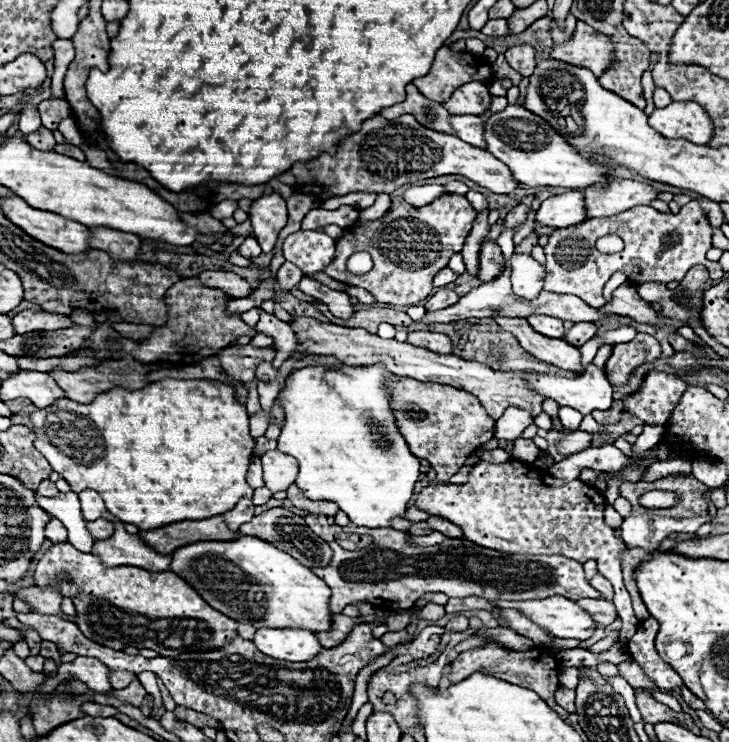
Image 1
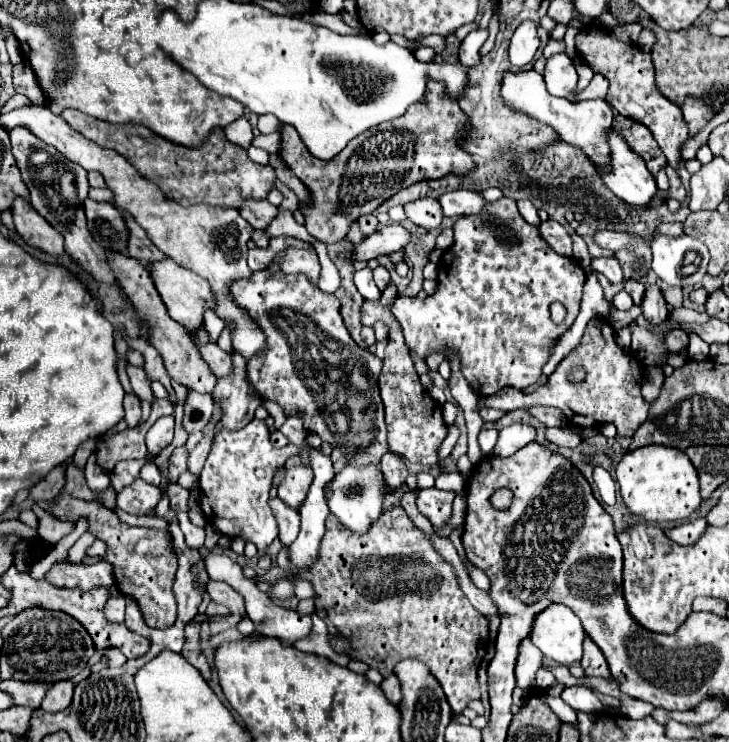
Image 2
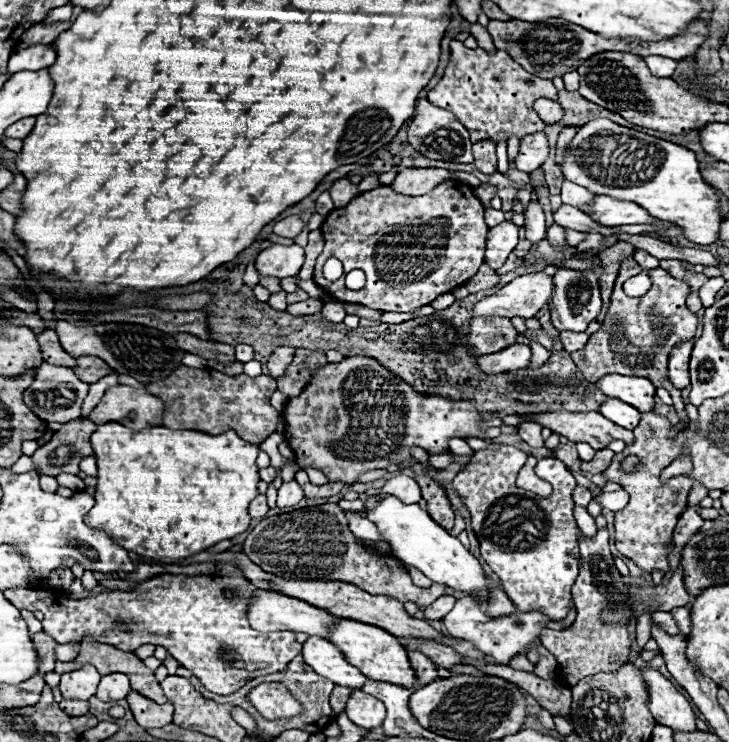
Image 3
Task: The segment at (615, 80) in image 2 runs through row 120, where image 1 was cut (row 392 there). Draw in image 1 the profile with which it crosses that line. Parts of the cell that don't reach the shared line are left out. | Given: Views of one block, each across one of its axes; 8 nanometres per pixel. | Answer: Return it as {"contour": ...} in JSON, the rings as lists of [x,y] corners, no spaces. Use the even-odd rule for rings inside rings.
{"contour":[[[652,370],[646,376],[644,386],[622,400],[624,410],[628,414],[636,414],[648,426],[662,426],[668,422],[668,416],[672,414],[676,402],[680,402],[686,388],[688,384],[676,374]]]}

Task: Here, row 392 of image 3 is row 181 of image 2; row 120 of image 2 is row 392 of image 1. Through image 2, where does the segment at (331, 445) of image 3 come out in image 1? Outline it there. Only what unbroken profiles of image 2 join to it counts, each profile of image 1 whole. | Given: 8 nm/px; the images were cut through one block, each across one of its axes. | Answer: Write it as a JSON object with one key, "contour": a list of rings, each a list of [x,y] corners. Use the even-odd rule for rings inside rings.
{"contour":[[[400,377],[397,382],[389,382],[386,385],[387,388],[389,388],[389,384],[391,384],[392,392],[390,408],[394,412],[394,420],[396,420],[400,434],[404,436],[410,452],[416,458],[430,462],[430,466],[436,470],[440,482],[448,482],[462,468],[466,458],[470,454],[474,454],[482,444],[486,444],[494,436],[494,420],[486,414],[480,400],[476,396],[470,396],[464,390],[436,383],[423,383],[409,377]]]}

